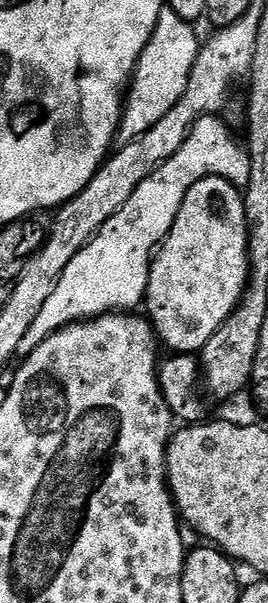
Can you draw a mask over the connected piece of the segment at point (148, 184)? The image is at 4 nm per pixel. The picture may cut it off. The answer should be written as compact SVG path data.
M204 115L195 123L178 153L142 181L130 201L126 201L126 205L122 205L122 209L114 213L114 217L110 217L110 221L106 221L100 232L82 248L78 257L66 265L54 293L46 297L42 313L38 313L34 325L26 329L26 337L22 337L22 345L16 350L17 356L34 353L42 341L72 323L113 313L128 313L145 302L153 258L170 233L188 190L212 175L227 179L241 189L249 185L252 159L247 148L241 142L236 143L230 130L227 122L217 115Z

